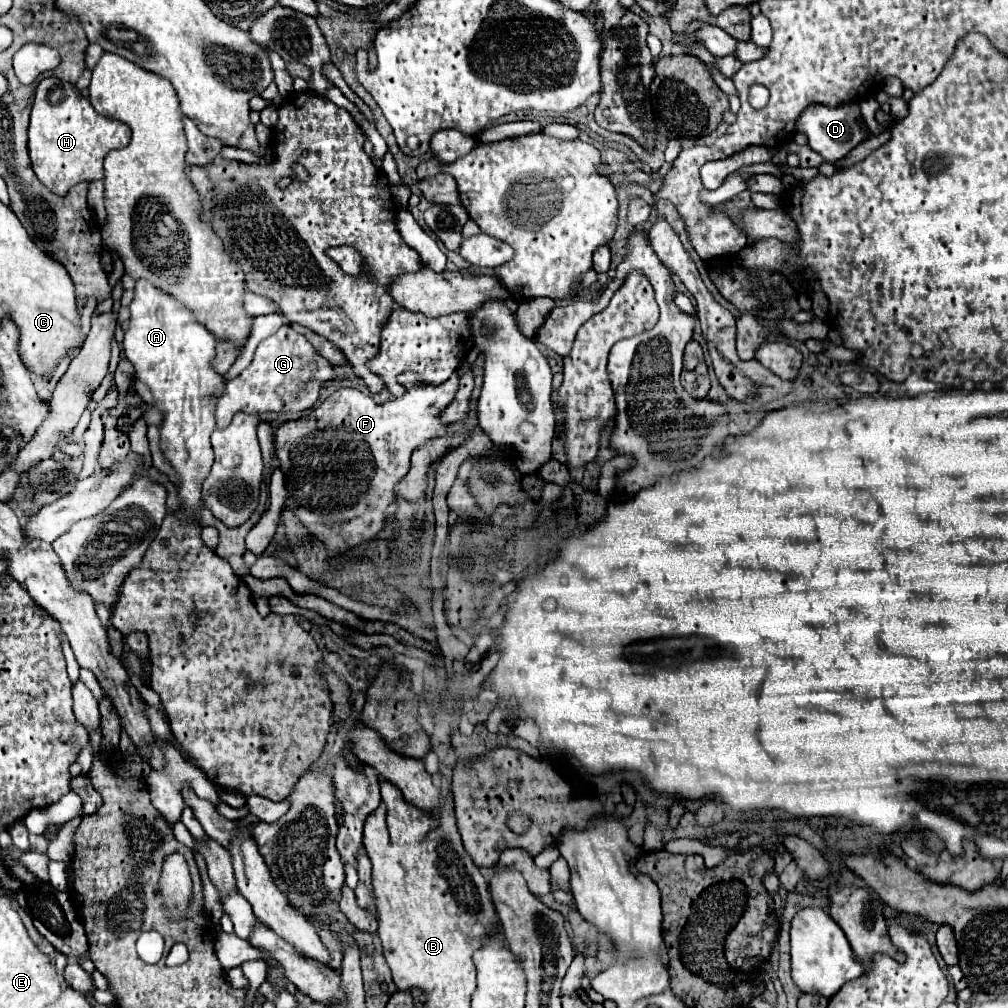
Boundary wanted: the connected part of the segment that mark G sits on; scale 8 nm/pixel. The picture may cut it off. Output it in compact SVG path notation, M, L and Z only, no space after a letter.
M282 325L256 347L252 363L238 377L228 381L216 405L216 427L228 427L232 415L238 411L248 415L262 415L268 411L306 411L316 403L322 383L334 377L338 377L336 367L322 359L304 335L296 333L290 325Z

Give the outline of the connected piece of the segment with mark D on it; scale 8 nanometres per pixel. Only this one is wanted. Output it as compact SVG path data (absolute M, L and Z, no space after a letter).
M852 103L852 105L840 105L840 107L834 107L834 109L824 107L824 105L810 105L798 117L796 131L804 133L808 137L808 145L822 159L838 161L840 157L848 155L848 151L854 149L864 139L864 133L862 133L862 129L856 123L860 117L862 115L860 115L860 109L858 109L856 103Z

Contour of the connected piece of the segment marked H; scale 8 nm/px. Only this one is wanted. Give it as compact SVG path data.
M46 77L36 87L36 97L30 113L28 151L36 177L56 195L64 195L80 181L104 177L104 157L112 149L122 149L130 143L130 127L102 117L94 111L86 97L76 95L76 87L62 83L56 77Z

